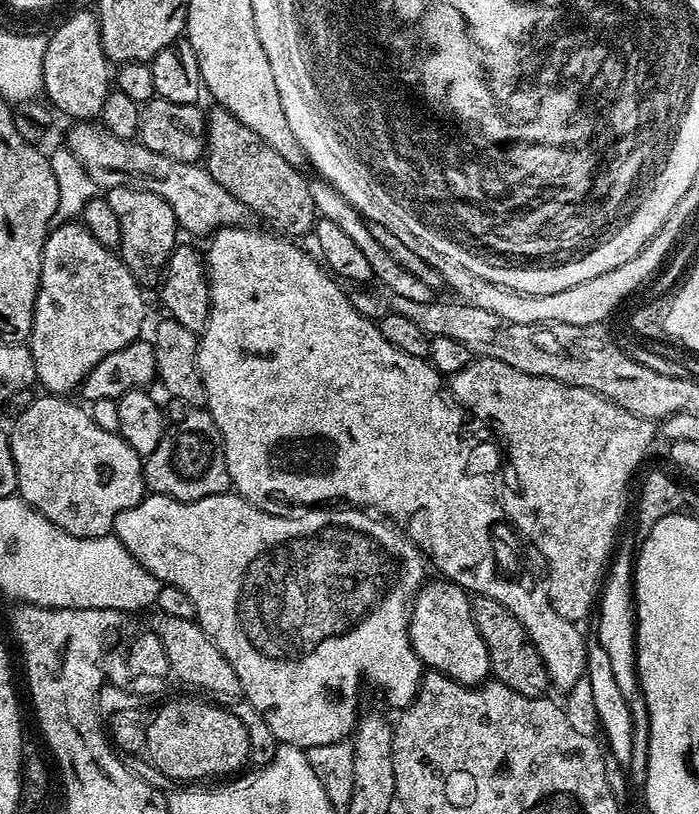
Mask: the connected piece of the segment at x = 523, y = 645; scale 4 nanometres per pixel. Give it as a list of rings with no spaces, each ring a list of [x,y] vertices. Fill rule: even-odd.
[[[473,595],[471,602],[472,621],[478,634],[482,634],[482,642],[486,642],[491,675],[501,684],[510,686],[510,690],[518,694],[544,696],[550,688],[546,666],[534,642],[530,642],[528,632],[522,626],[522,622],[518,622],[518,618],[514,618],[514,614],[510,614],[510,610],[502,606],[502,602],[494,602],[494,598],[489,596]]]

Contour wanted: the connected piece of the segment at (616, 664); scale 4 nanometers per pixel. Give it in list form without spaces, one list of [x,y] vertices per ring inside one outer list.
[[[623,540],[619,541],[608,573],[605,575],[606,587],[603,589],[602,599],[598,604],[598,612],[600,608],[598,639],[602,650],[606,650],[606,654],[610,658],[610,666],[614,670],[614,682],[618,682],[618,690],[622,690],[622,698],[626,698],[626,710],[630,710],[632,745],[630,746],[630,762],[626,765],[626,772],[628,772],[629,778],[636,783],[636,786],[640,786],[648,779],[650,714],[636,670],[636,629],[634,627],[634,588],[632,585],[636,544],[630,540]]]

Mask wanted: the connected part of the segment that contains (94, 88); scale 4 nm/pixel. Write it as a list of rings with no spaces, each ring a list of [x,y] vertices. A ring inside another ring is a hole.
[[[95,11],[76,12],[48,40],[44,59],[43,95],[76,122],[92,122],[101,115],[114,88],[114,68],[104,52]]]

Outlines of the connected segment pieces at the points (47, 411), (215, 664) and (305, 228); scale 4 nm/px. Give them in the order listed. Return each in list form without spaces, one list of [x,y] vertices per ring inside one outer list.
[[[40,394],[25,413],[15,417],[16,429],[11,429],[10,435],[18,470],[16,487],[21,500],[36,508],[66,534],[78,538],[98,538],[109,535],[115,529],[116,519],[122,510],[144,499],[144,465],[141,456],[125,440],[102,438],[105,433],[102,426],[94,422],[91,411],[87,407],[79,408],[70,401],[62,396]]]
[[[156,614],[150,628],[160,637],[162,646],[168,652],[168,666],[173,677],[176,675],[182,683],[193,684],[194,687],[201,688],[204,692],[213,692],[216,696],[236,698],[241,695],[234,666],[226,662],[222,650],[218,650],[216,643],[205,634],[196,620]]]
[[[216,106],[213,109],[207,115],[208,147],[204,160],[208,173],[251,213],[258,213],[274,222],[277,225],[274,226],[285,235],[292,238],[311,235],[318,213],[309,179],[305,179],[295,165],[286,162],[286,158],[224,108]]]

